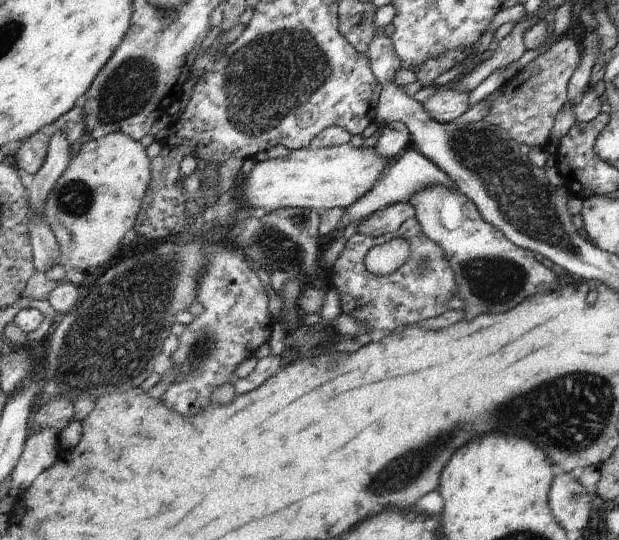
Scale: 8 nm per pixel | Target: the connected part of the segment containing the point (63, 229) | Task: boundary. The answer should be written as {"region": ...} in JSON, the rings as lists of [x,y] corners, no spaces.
{"region":[[[114,132],[82,144],[45,203],[46,221],[50,223],[61,249],[60,265],[84,272],[104,267],[110,263],[110,259],[119,258],[122,245],[127,243],[134,230],[143,209],[143,199],[151,185],[151,161],[144,145],[124,132]]]}

